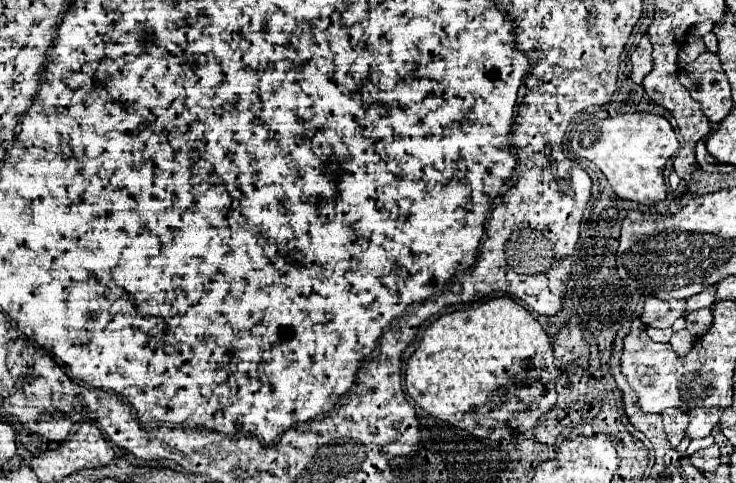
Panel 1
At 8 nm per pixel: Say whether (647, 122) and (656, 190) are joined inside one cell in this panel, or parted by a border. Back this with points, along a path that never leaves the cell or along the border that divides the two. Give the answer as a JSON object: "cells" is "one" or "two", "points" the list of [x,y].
{"cells":"one","points":[[646,160],[650,174]]}

